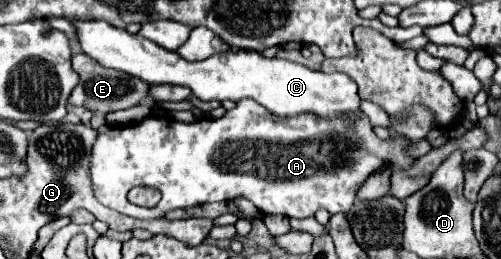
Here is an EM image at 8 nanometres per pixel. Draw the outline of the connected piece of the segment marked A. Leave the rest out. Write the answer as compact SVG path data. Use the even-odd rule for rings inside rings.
M242 99L220 119L202 117L194 123L180 123L168 117L150 115L136 125L112 127L106 133L100 133L92 145L90 173L94 197L104 207L110 207L134 219L158 219L172 209L188 209L174 205L204 205L214 201L232 201L236 197L246 197L264 215L302 219L312 217L318 209L326 209L330 215L348 213L358 189L372 173L388 165L394 171L406 171L414 165L416 157L408 153L408 147L410 139L404 135L388 139L376 137L368 117L362 111L342 113L332 119L316 113L298 113L282 117L274 115L254 99ZM138 185L158 189L162 193L160 203L152 209L132 205L126 199L126 195L132 187Z

